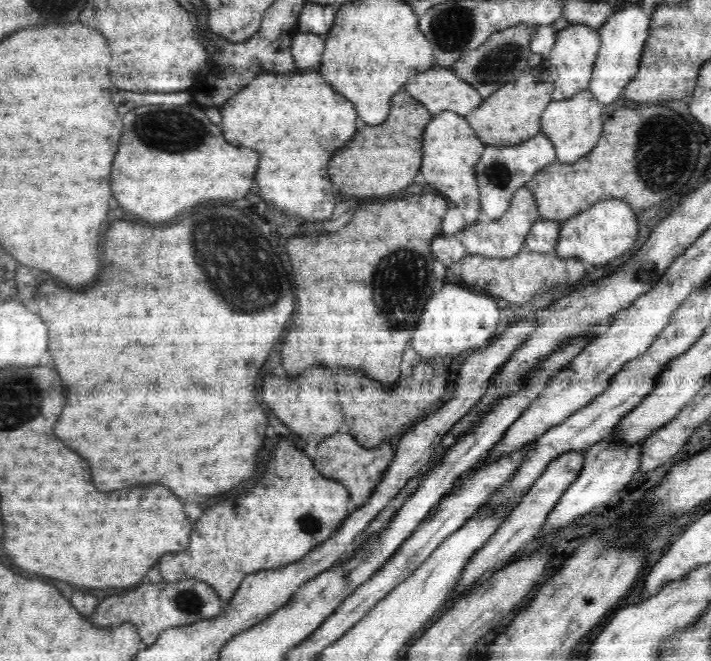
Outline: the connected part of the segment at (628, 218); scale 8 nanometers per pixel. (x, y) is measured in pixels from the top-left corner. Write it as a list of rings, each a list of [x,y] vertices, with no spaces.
[[[620,197],[600,199],[562,222],[555,251],[560,257],[576,257],[605,266],[632,248],[638,236],[637,213],[630,202]]]

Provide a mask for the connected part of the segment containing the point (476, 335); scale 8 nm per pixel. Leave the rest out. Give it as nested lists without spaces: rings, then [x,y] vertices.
[[[444,284],[432,294],[423,310],[418,328],[414,330],[414,336],[411,336],[412,348],[416,348],[416,352],[422,356],[432,356],[430,360],[447,362],[452,354],[471,352],[488,344],[493,334],[496,334],[499,312],[494,297],[482,293],[482,290]]]

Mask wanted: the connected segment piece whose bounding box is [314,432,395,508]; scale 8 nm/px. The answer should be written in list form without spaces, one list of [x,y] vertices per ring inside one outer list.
[[[342,432],[324,438],[316,447],[314,466],[326,477],[334,478],[346,485],[355,508],[362,506],[369,499],[374,486],[378,484],[395,455],[390,440],[380,443],[373,449],[366,449],[353,436]]]

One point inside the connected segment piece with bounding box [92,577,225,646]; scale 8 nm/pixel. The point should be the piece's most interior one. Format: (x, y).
(152, 608)

